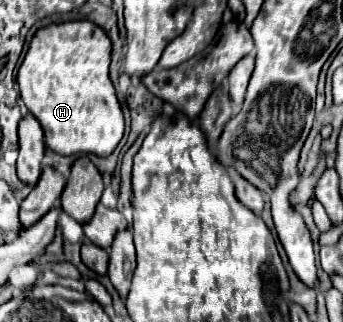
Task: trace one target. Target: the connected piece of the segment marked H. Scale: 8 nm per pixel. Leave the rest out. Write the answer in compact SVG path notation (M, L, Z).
M74 20L52 24L40 28L30 42L30 48L24 56L24 62L18 70L16 82L20 88L20 98L26 108L38 118L46 146L62 156L70 154L96 154L98 158L106 158L114 152L124 134L124 116L116 98L116 90L108 78L110 66L110 40L104 30L88 20Z

